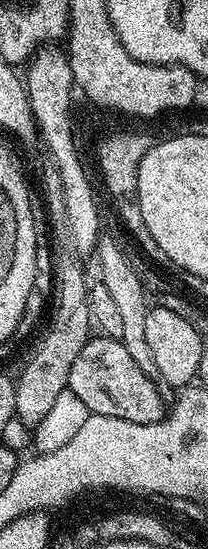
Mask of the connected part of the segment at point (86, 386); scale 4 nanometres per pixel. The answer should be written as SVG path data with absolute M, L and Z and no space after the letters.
M94 335L79 350L79 358L71 362L67 389L94 416L123 418L127 422L157 424L167 415L167 400L162 396L158 381L139 370L139 365L127 354L120 339Z

